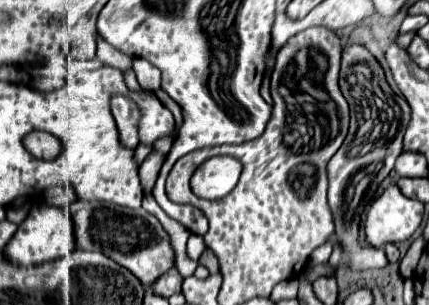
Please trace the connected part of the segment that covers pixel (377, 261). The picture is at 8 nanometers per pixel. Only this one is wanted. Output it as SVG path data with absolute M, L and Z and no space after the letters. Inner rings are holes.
M356 43L346 45L342 49L340 91L348 99L350 127L342 147L328 161L328 205L336 225L334 241L340 243L340 247L346 251L348 269L362 273L368 269L384 267L388 263L380 247L370 247L370 245L366 247L360 243L360 237L358 237L360 215L366 203L374 197L378 185L394 169L396 157L402 153L402 137L410 121L410 107L404 97L396 95L390 89L390 85L386 83L386 75L382 67L378 67L378 61L372 57L372 53L366 47ZM360 65L370 65L370 69L374 69L376 65L376 71L370 71L366 79L362 75Z

